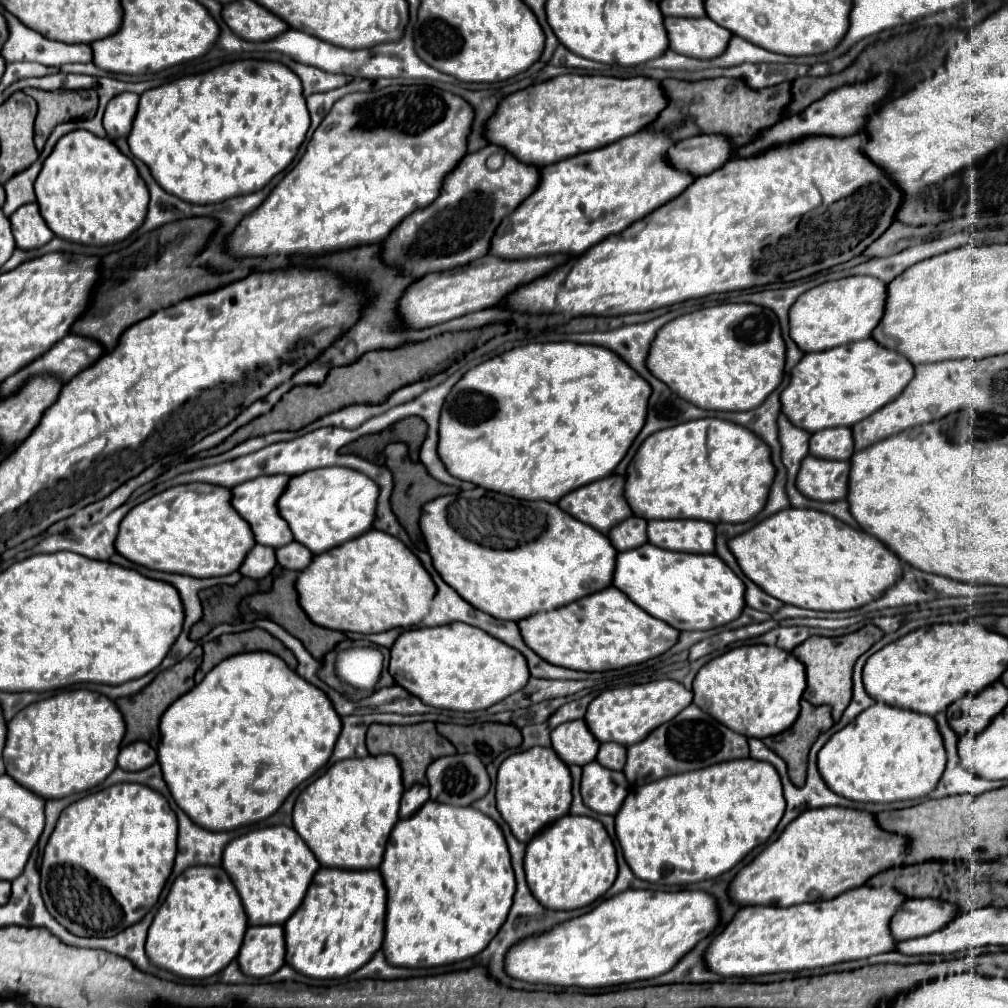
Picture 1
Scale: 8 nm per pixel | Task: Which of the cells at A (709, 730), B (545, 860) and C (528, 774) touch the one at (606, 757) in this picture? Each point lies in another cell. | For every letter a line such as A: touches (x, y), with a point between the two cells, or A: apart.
A: touches (625, 758)
B: apart
C: apart

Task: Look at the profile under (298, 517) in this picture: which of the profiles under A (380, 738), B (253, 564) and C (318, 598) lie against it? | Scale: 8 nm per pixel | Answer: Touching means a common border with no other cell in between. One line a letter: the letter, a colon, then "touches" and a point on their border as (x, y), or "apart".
A: apart
B: apart
C: touches (344, 543)

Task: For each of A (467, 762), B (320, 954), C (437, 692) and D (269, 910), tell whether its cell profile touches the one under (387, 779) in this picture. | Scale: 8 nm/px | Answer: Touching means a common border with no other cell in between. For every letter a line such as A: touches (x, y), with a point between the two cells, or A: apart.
A: apart
B: touches (349, 869)
C: apart
D: touches (307, 846)

